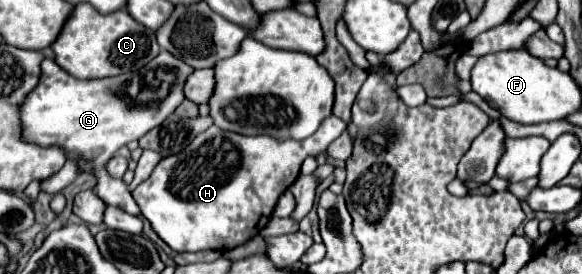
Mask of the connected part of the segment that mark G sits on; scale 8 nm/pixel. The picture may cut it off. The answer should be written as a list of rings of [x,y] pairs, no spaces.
[[[163,50],[157,58],[153,58],[149,64],[145,64],[145,68],[137,72],[141,76],[143,96],[149,94],[149,98],[145,104],[133,102],[133,106],[129,106],[117,92],[125,82],[131,80],[131,74],[99,80],[77,80],[59,68],[53,60],[45,58],[41,62],[39,84],[33,88],[33,92],[27,94],[25,104],[19,108],[21,136],[23,140],[39,146],[59,146],[65,152],[65,158],[73,160],[79,166],[79,172],[87,172],[97,178],[99,198],[105,200],[105,204],[139,216],[139,206],[135,204],[129,186],[123,180],[111,178],[105,166],[121,146],[141,138],[175,112],[175,108],[185,100],[183,84],[191,72],[191,66]]]

